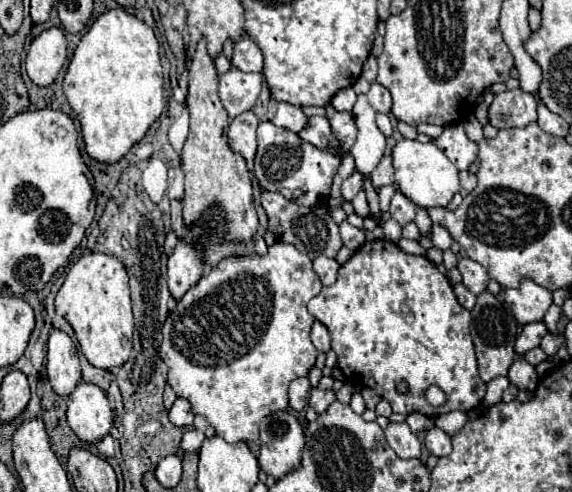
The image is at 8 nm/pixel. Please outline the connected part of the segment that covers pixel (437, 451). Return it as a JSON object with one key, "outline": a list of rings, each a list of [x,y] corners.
{"outline":[[[433,427],[427,431],[425,447],[437,457],[445,457],[449,455],[449,449],[451,449],[451,437],[445,431],[441,431],[439,427]]]}

